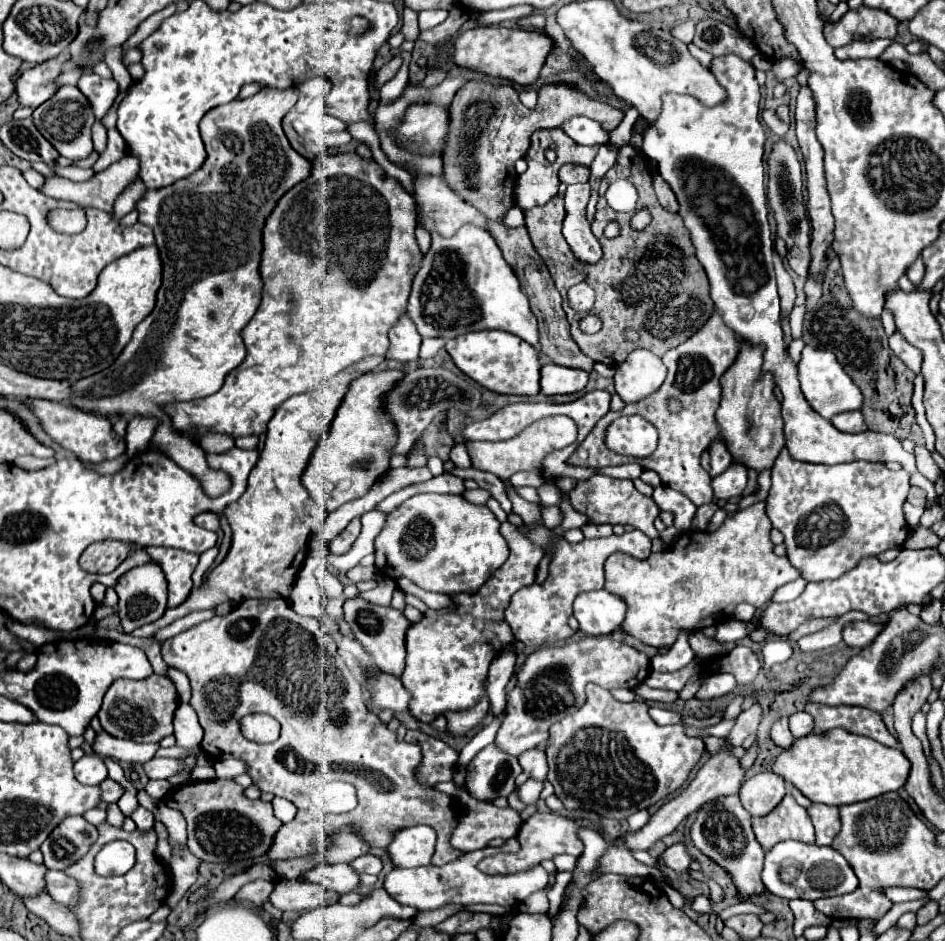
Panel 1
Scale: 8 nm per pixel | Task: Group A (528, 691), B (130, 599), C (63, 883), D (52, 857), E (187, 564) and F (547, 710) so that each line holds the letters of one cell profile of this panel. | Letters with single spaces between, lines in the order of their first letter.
A F
B
C
D
E

